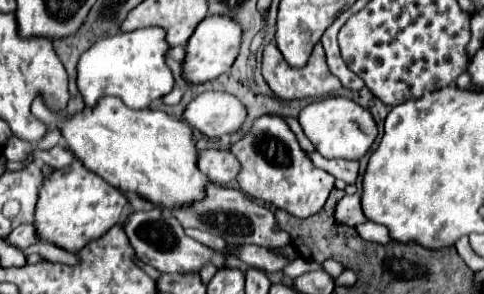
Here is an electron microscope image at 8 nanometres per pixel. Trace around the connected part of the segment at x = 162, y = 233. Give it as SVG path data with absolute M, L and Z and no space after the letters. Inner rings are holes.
M159 209L135 211L135 213L127 215L127 219L123 221L123 229L125 229L125 235L129 237L129 241L135 249L135 255L143 263L147 263L159 271L165 271L165 273L199 273L203 263L215 263L219 269L225 267L223 253L213 251L213 249L197 243L195 239L187 237L183 233L181 223L173 215L163 213Z

